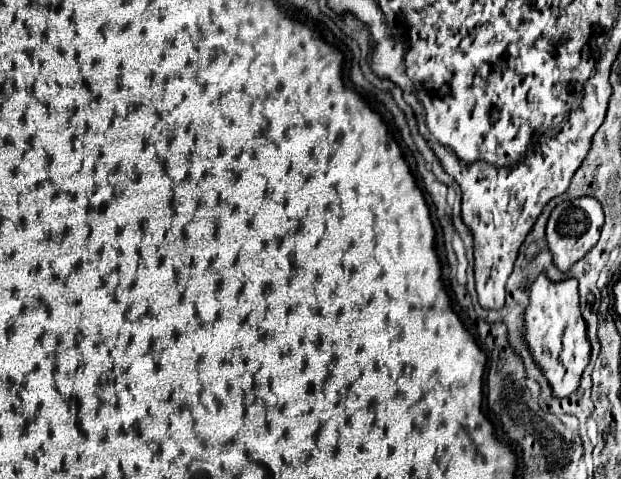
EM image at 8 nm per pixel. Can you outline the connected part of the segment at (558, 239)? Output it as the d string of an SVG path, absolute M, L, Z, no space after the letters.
M582 196L582 198L570 200L570 202L558 204L552 210L550 220L546 224L546 242L552 252L554 266L560 272L566 272L574 262L578 262L598 242L602 224L604 224L604 214L602 214L600 202L592 196Z

